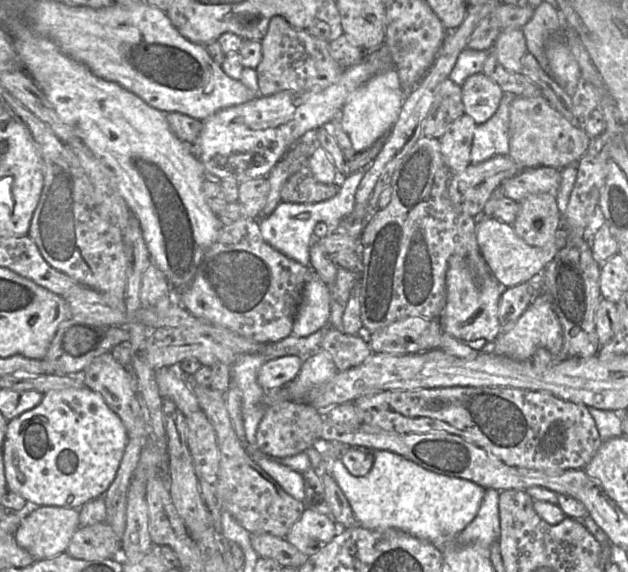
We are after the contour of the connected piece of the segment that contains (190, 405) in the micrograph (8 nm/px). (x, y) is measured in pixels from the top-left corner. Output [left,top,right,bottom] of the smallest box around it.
[156,367,201,417]

